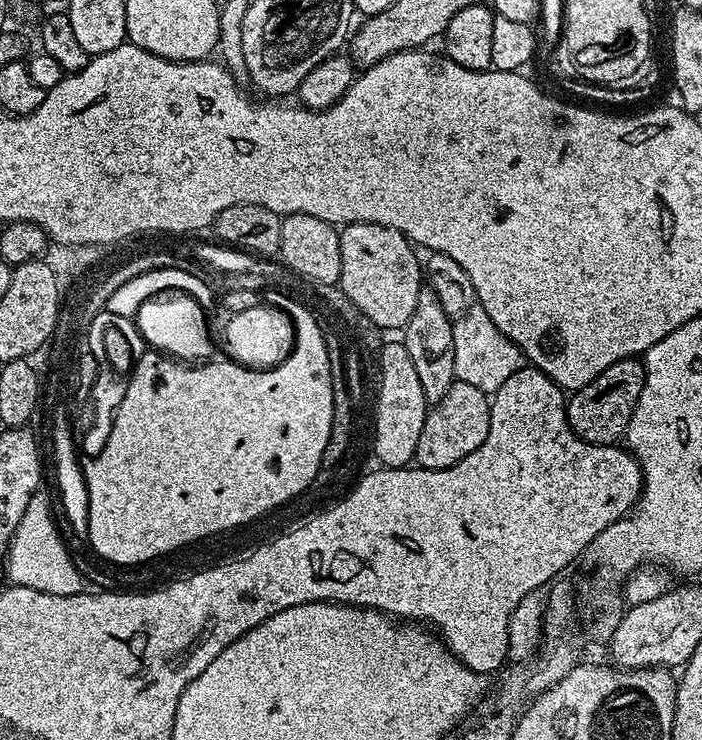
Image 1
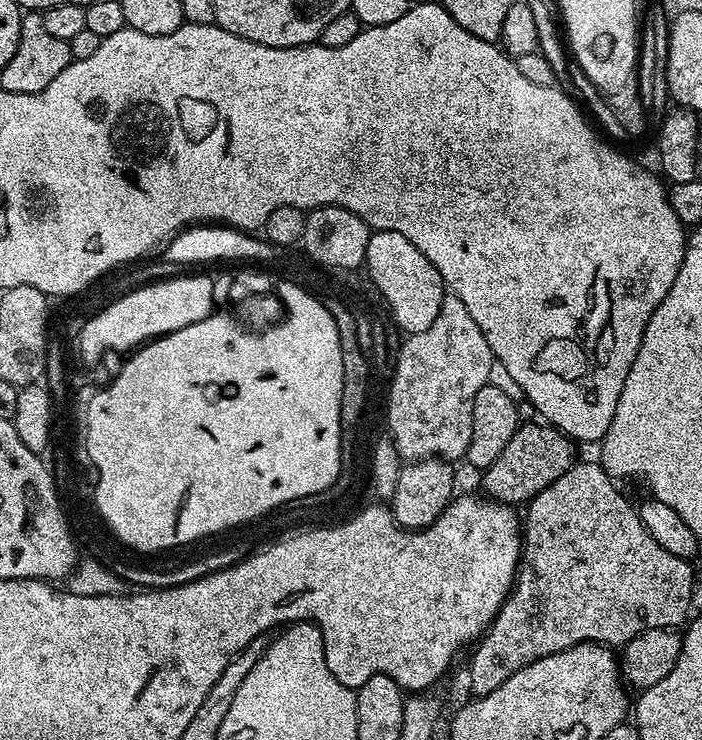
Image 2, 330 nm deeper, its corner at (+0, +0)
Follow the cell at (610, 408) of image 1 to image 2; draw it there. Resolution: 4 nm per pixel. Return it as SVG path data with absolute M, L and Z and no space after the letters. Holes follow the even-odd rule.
M547 422L535 423L521 423L516 429L514 438L506 442L502 454L494 458L491 466L483 469L485 488L483 491L501 504L523 505L542 490L546 490L550 482L558 482L558 478L562 478L562 474L566 474L566 470L570 470L573 464L577 463L577 445L571 437L559 432Z

